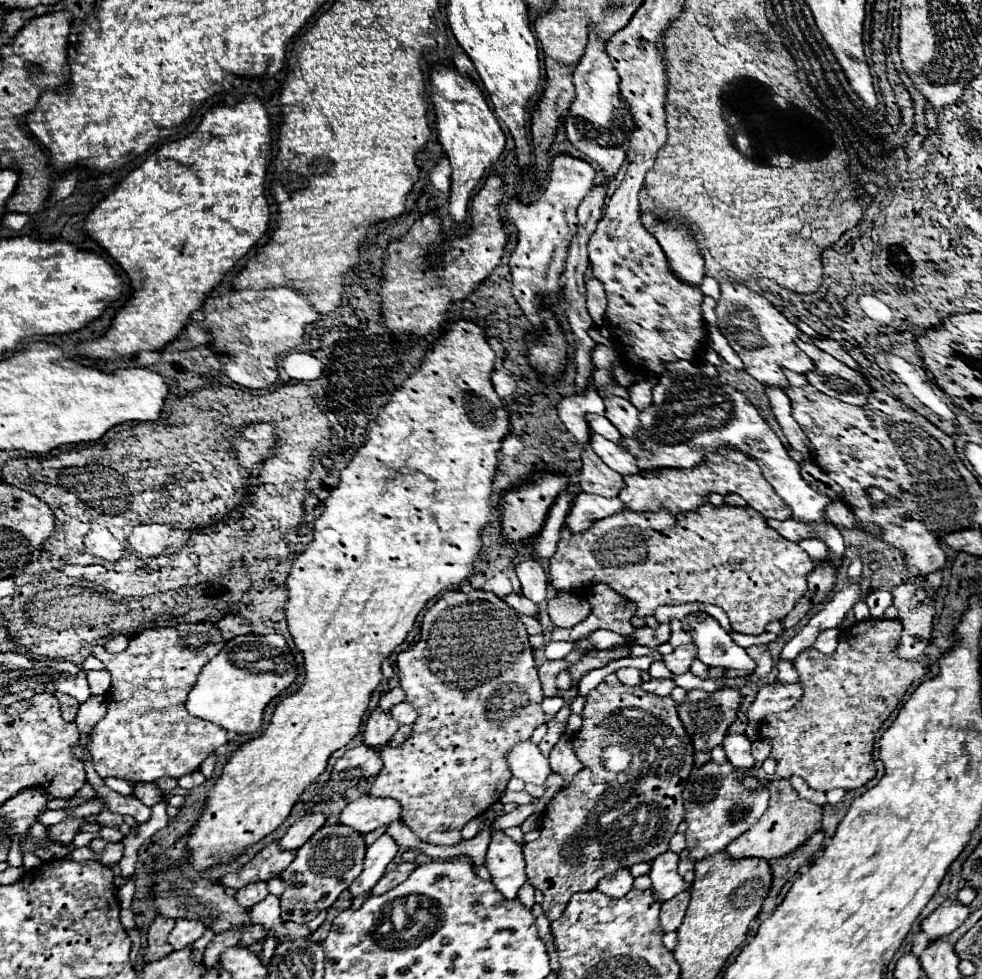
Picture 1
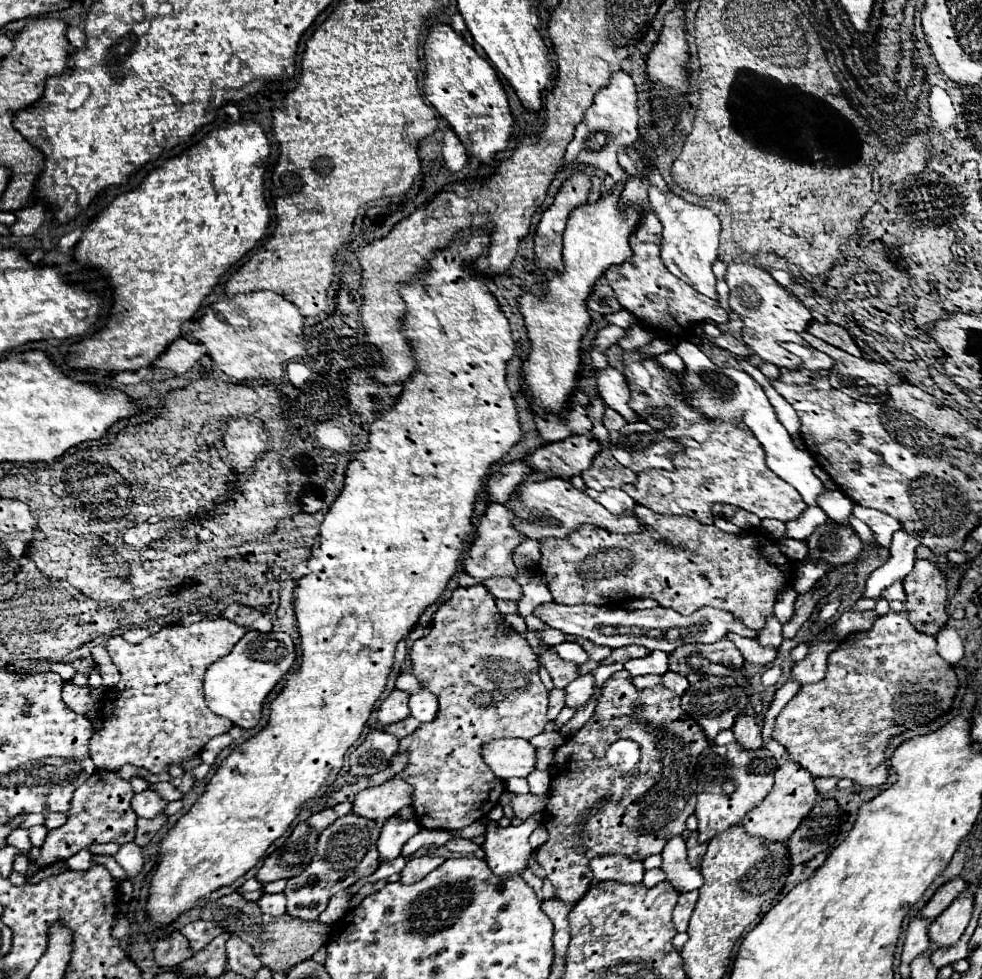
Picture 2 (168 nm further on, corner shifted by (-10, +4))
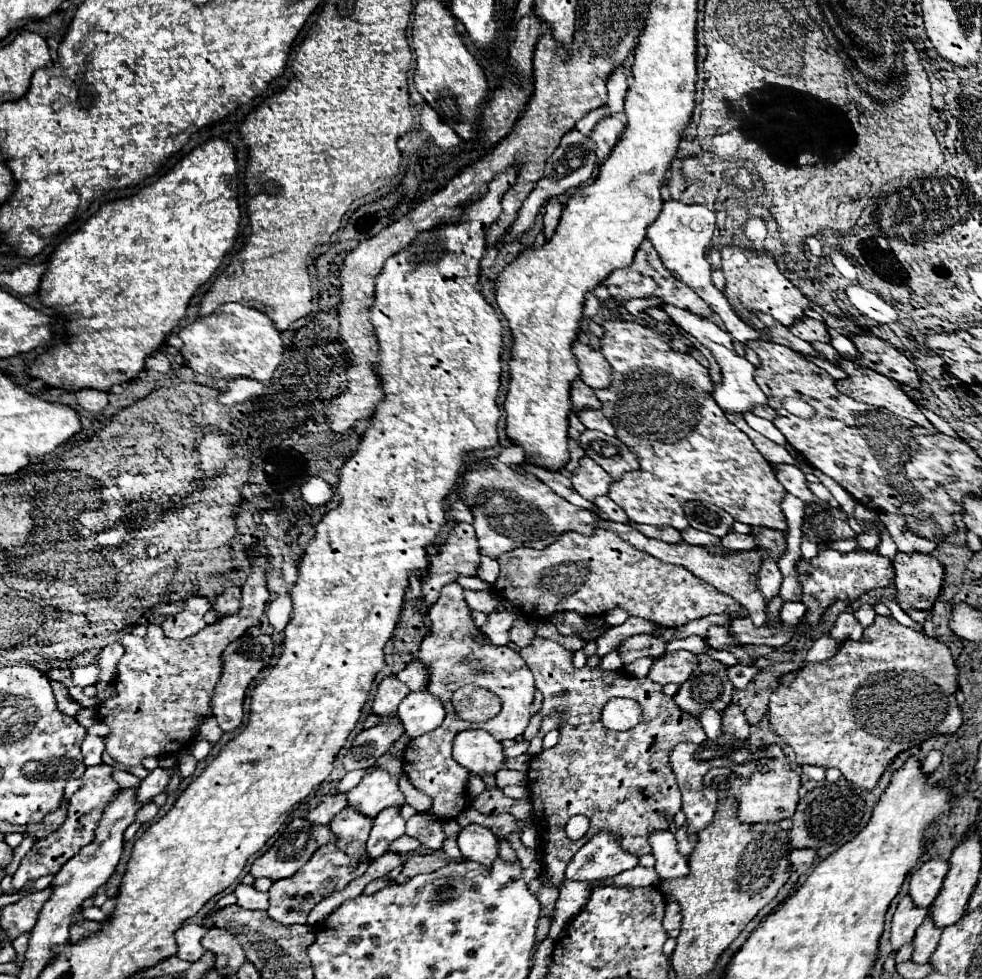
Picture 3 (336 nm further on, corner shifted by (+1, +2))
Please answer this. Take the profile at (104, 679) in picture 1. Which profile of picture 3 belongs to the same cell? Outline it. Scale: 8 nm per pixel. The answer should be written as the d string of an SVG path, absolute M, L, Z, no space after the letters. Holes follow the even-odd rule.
M112 642L96 654L94 664L100 670L98 680L114 680L116 678L116 662L122 658L122 654L124 654L124 648L120 642Z

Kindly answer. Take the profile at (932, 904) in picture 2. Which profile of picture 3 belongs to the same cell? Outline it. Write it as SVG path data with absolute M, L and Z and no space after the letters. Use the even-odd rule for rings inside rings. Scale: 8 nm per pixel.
M932 858L922 864L918 872L910 878L910 898L918 908L930 908L930 904L936 900L942 882L948 874L948 862Z

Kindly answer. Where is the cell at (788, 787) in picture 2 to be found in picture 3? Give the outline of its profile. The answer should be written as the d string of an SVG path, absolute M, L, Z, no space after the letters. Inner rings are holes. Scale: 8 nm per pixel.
M770 746L762 752L762 758L758 762L758 770L752 774L750 782L742 782L740 778L732 776L728 778L724 784L720 786L728 786L724 788L722 792L718 790L718 796L720 798L736 798L738 806L736 806L736 816L740 822L746 822L746 824L768 824L768 822L782 822L784 818L792 818L792 814L796 812L796 804L798 804L798 788L800 788L800 776L790 768L790 762L788 758L784 756L782 748L780 746Z

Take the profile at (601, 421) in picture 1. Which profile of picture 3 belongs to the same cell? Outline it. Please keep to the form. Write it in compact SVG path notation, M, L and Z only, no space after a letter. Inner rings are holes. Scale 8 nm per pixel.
M600 410L580 412L578 418L580 418L580 422L582 422L586 428L590 428L590 430L600 430L600 432L604 432L604 434L608 434L608 436L614 436L614 434L616 434L614 426L610 424L610 420L608 420Z

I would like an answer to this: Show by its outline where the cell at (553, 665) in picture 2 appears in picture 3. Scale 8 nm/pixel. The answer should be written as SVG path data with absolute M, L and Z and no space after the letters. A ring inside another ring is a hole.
M536 638L528 648L522 648L520 654L534 674L536 688L544 694L542 714L550 714L556 708L566 710L558 728L558 744L532 756L528 770L534 826L540 832L540 880L560 888L566 882L564 870L572 856L602 830L616 836L622 850L634 856L648 854L650 834L668 830L670 820L674 820L682 806L682 794L670 766L672 748L680 742L702 744L706 740L702 724L694 716L680 712L674 698L666 696L662 686L650 678L636 678L622 674L620 670L604 672L586 666L576 670L572 666L574 654L552 640ZM614 696L634 698L640 702L644 712L642 722L626 732L604 728L600 712ZM576 814L588 816L590 828L584 838L574 842L566 836L564 826Z

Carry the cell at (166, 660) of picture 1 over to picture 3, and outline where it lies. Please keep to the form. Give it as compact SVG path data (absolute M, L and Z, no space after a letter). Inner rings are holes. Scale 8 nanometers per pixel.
M252 546L252 552L248 554L254 562L254 572L242 586L244 610L240 614L224 616L184 640L168 638L156 624L148 626L144 638L134 634L122 636L124 656L116 666L116 694L98 706L100 722L110 728L104 736L104 744L114 762L122 766L138 766L150 756L158 758L162 754L182 752L196 738L202 720L210 716L210 694L220 676L220 656L224 648L240 638L250 626L258 624L268 600L264 578L266 550Z

